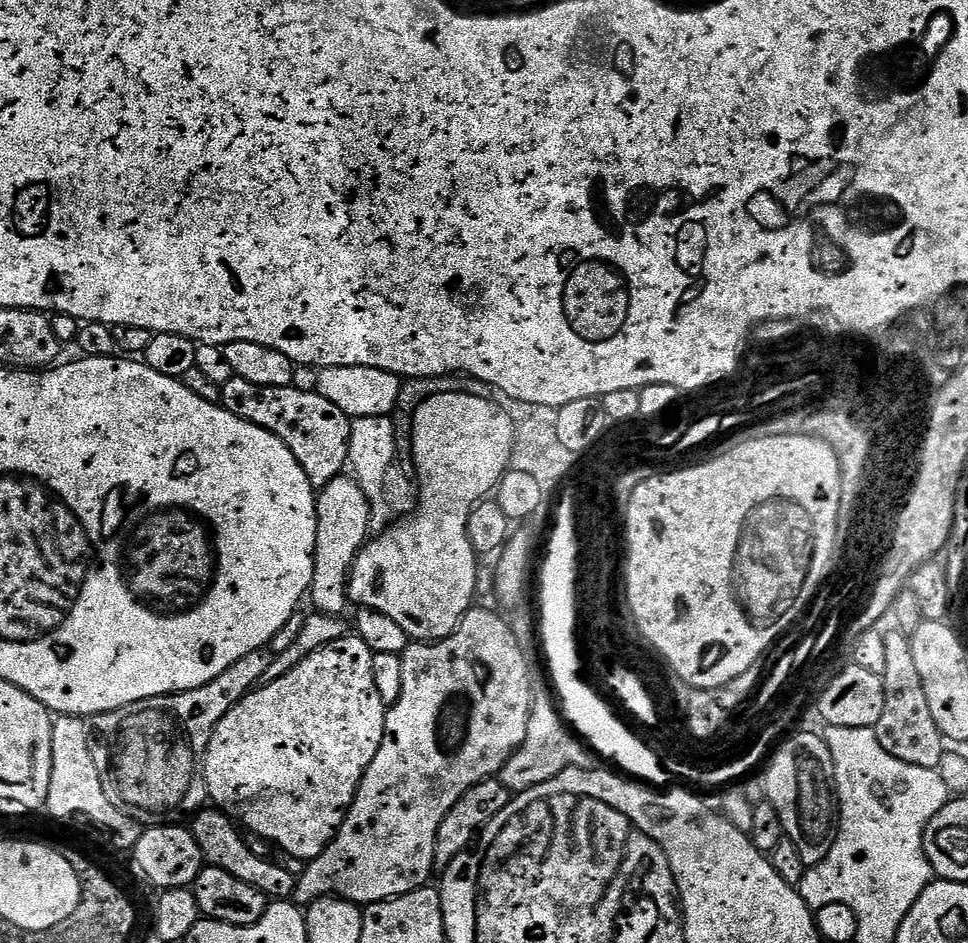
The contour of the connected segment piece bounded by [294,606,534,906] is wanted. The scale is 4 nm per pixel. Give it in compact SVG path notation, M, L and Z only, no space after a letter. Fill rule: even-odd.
M473 606L469 608L464 617L460 619L460 625L456 627L444 640L435 642L412 642L408 649L402 654L402 694L398 702L394 702L386 712L384 717L384 737L382 746L378 746L378 754L374 754L374 762L366 770L362 782L358 786L356 796L352 799L352 804L348 807L348 812L344 816L342 826L337 830L336 837L326 846L326 850L318 858L307 861L304 873L299 873L294 900L297 905L307 906L316 900L323 900L326 896L334 896L341 900L351 900L353 904L367 906L377 904L383 900L393 900L396 896L401 896L407 892L413 892L415 888L425 887L428 880L434 873L436 863L436 835L438 826L442 826L442 818L478 782L495 777L500 768L510 759L512 753L522 746L526 738L526 730L530 722L532 713L532 702L534 691L532 692L532 672L528 669L529 657L519 648L511 623L505 621L500 616L495 616L488 608Z

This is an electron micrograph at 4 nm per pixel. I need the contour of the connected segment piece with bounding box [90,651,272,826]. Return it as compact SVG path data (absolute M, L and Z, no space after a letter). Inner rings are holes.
M263 651L246 654L246 658L238 658L238 662L218 674L218 678L206 682L206 686L170 696L146 698L113 712L102 712L91 717L94 766L98 766L98 778L102 778L106 798L110 798L110 802L114 802L122 814L132 820L139 820L144 826L180 822L183 821L180 820L183 816L188 818L199 812L209 799L208 787L204 781L204 755L210 746L210 738L222 717L230 714L232 707L264 680L266 666L270 666L271 661L272 656Z

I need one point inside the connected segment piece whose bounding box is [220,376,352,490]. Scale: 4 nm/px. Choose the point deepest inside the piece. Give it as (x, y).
(317, 433)

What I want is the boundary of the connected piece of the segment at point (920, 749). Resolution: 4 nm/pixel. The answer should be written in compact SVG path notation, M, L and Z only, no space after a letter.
M899 630L889 631L886 635L886 670L882 683L882 718L878 718L875 726L882 750L886 750L886 754L894 754L894 758L901 762L910 762L910 766L939 769L946 751L946 741L942 730L938 730L938 722L934 722L934 714L930 714L926 689L922 686L922 678L914 662L912 641Z

